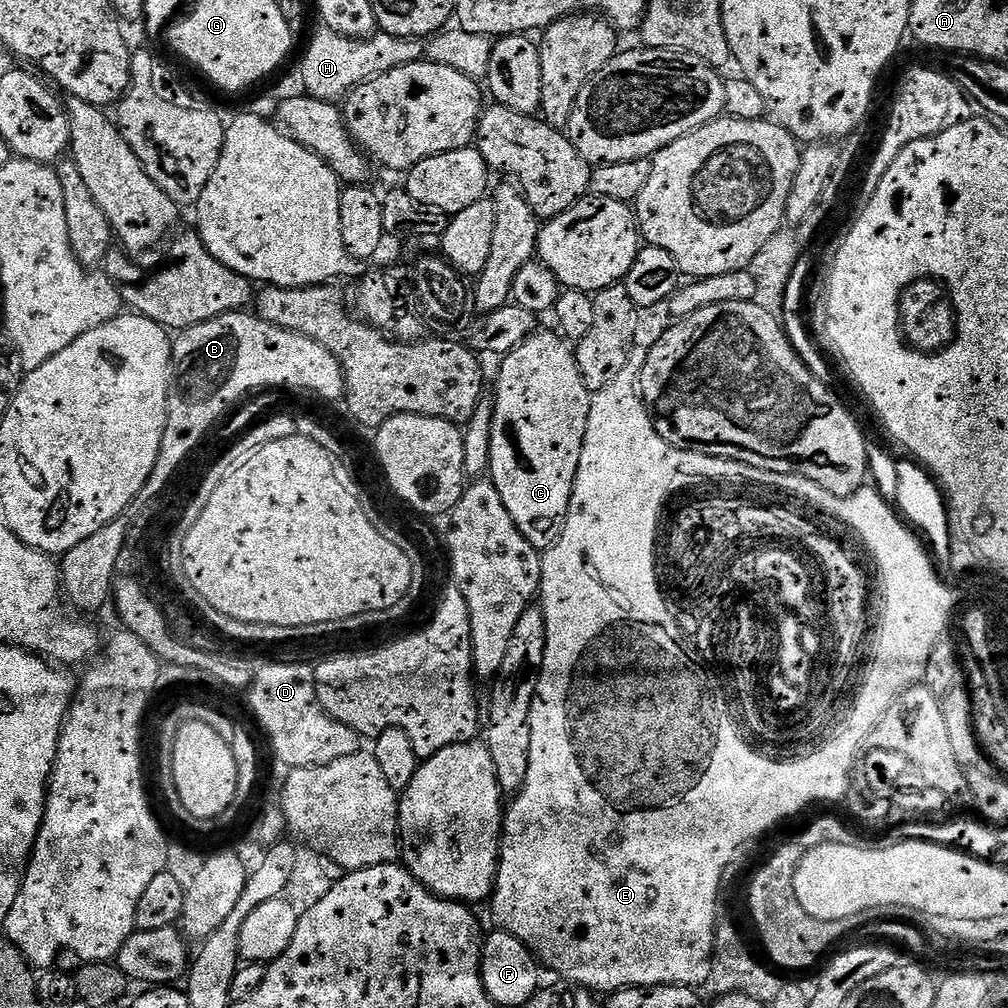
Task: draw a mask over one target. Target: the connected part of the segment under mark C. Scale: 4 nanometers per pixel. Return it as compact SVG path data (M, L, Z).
M537 331L503 357L492 406L488 471L518 530L541 550L551 548L564 528L593 398L580 377L575 351L553 332Z

